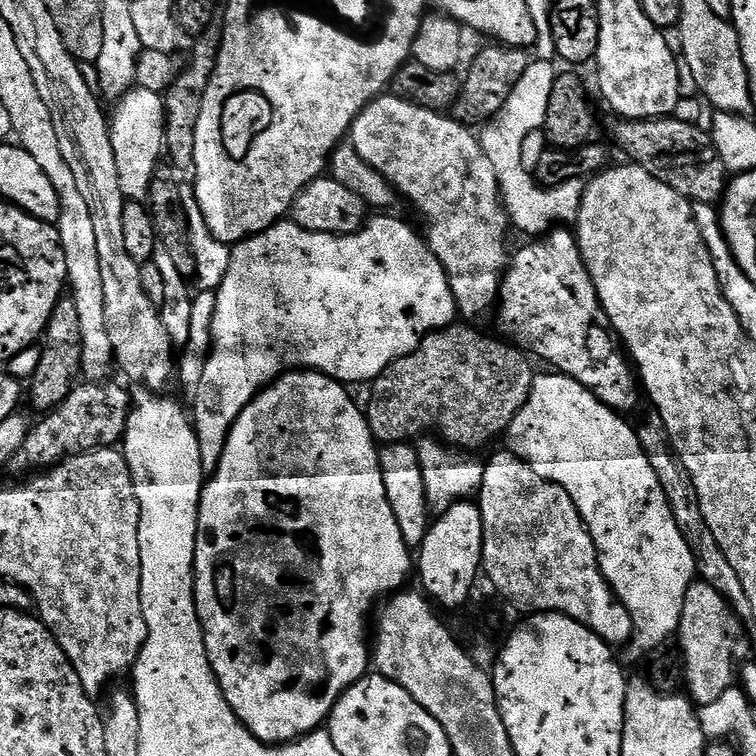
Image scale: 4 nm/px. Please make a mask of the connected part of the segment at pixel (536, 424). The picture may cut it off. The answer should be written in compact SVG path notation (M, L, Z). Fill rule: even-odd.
M537 375L533 379L532 389L522 406L522 410L518 410L518 414L512 419L508 427L506 433L506 441L508 440L508 444L506 444L507 451L527 462L534 470L534 474L538 474L542 478L546 478L550 482L562 486L562 490L566 490L566 494L570 494L574 506L578 506L578 514L588 527L589 534L594 538L598 562L600 563L600 569L606 578L606 582L612 587L614 595L624 603L628 613L632 615L633 633L630 648L633 648L636 652L652 652L655 648L662 647L671 636L673 639L677 635L680 621L685 615L686 590L694 583L698 576L695 560L691 556L690 546L687 544L686 538L683 537L682 530L678 528L678 523L674 520L674 514L671 513L670 503L667 501L666 494L662 492L662 485L658 480L658 475L654 472L653 467L650 466L650 461L639 444L637 429L633 425L628 425L624 421L627 419L621 413L603 404L591 390L586 386L582 386L573 376L551 375Z

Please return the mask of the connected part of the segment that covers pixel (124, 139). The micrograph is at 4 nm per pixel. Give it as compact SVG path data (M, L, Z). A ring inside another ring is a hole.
M133 87L113 108L115 110L114 114L111 113L109 128L122 194L131 203L145 203L158 170L156 164L160 156L163 157L166 148L163 95L145 88Z

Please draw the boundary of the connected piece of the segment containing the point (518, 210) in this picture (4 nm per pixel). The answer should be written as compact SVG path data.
M533 59L529 63L526 74L522 74L522 78L518 78L518 86L514 86L514 94L510 94L506 106L502 106L498 115L493 116L487 124L483 125L482 131L479 133L480 144L484 148L486 158L490 158L490 166L494 166L494 174L500 183L500 199L505 212L508 213L508 219L515 231L517 228L518 231L525 232L528 238L539 238L553 231L557 226L571 225L574 220L573 213L564 212L565 189L563 187L534 186L533 174L524 172L522 168L522 142L532 131L538 131L544 127L546 110L550 106L550 90L554 90L554 82L558 75L557 69L552 69L552 66L554 66L552 60Z

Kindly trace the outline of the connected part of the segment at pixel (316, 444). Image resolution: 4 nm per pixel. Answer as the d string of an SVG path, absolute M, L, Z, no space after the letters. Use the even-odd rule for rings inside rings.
M289 370L279 376L248 403L246 410L242 410L230 430L220 465L207 477L200 494L196 535L196 613L204 631L204 645L230 710L234 710L244 729L264 744L279 746L295 742L317 731L327 721L342 693L369 671L370 617L377 607L376 599L401 591L407 585L404 583L408 580L408 571L414 568L413 553L402 538L402 526L398 526L398 518L394 518L390 498L386 498L386 482L382 482L380 465L381 449L368 428L365 409L361 405L359 408L348 392L351 391L340 381L321 372Z

